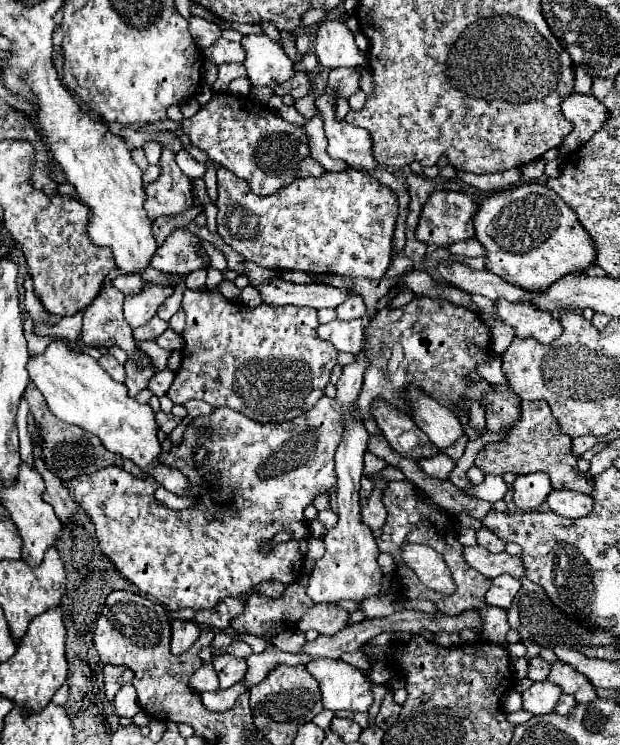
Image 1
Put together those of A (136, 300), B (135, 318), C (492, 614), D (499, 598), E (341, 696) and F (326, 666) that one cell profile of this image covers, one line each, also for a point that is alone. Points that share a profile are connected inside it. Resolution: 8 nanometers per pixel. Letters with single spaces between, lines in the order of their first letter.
A B
C
D
E F

